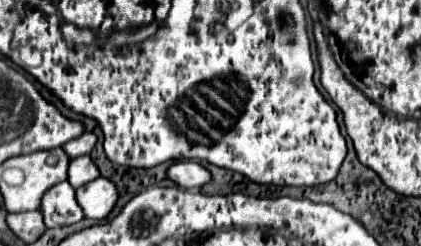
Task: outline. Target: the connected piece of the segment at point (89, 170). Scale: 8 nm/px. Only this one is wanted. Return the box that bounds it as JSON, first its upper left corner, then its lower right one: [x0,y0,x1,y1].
[69,155,99,189]

